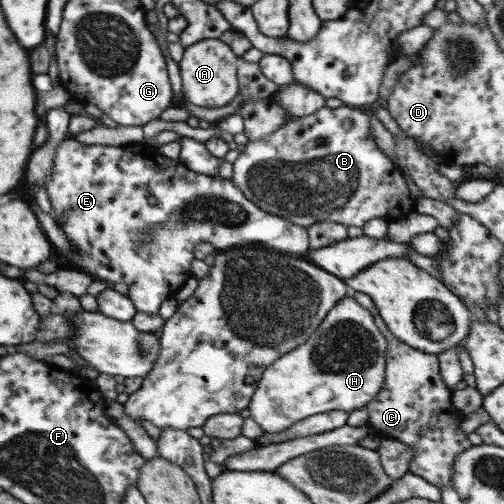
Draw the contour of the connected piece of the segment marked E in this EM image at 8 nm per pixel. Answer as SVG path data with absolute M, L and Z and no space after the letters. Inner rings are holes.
M73 138L63 140L57 148L55 148L55 155L53 155L53 172L49 177L44 178L44 191L47 198L49 198L49 205L54 212L54 221L58 227L64 232L67 240L73 243L74 252L76 256L66 256L65 260L75 264L77 271L89 275L91 278L105 281L109 286L111 284L125 284L127 286L126 297L133 303L136 312L143 314L157 314L160 304L173 296L173 294L181 288L185 280L189 278L189 265L194 259L193 249L197 244L207 242L212 244L215 249L229 249L235 246L245 246L245 244L265 244L269 248L275 250L283 250L283 252L295 252L295 254L303 254L308 249L308 236L306 227L297 226L284 218L277 217L263 210L260 210L255 204L246 200L241 191L237 190L231 182L224 180L219 176L205 176L192 172L181 165L175 159L166 158L159 154L157 146L150 146L148 143L137 142L135 144L120 145L117 147L103 146L103 145L85 145L81 142L75 141ZM147 195L151 195L157 204L149 206L147 202Z

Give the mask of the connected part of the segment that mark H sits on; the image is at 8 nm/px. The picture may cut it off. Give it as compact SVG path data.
M343 297L329 309L315 334L311 334L311 338L305 344L281 356L261 373L246 408L249 411L249 418L259 425L262 432L281 432L307 416L329 410L339 410L348 414L357 409L364 409L384 384L386 348L387 341L375 326L371 313L357 304L353 297Z

